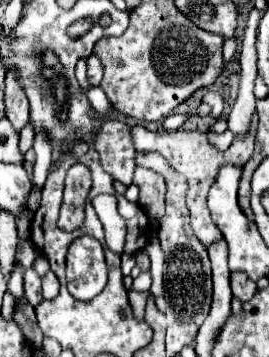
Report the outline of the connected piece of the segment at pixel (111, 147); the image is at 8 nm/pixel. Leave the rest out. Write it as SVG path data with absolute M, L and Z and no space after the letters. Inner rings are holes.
M101 120L101 126L93 134L93 146L99 152L101 166L115 180L123 184L133 182L135 148L131 142L129 126L121 120Z

